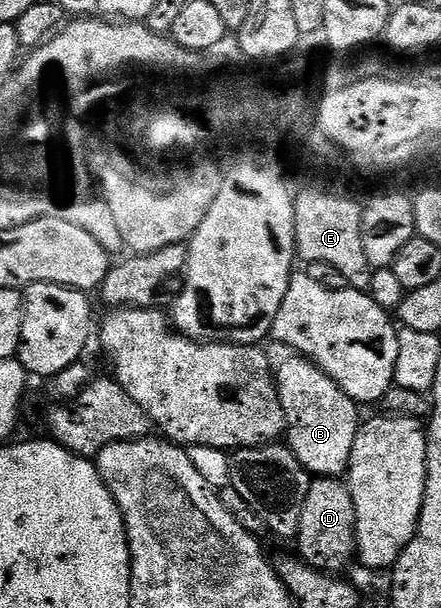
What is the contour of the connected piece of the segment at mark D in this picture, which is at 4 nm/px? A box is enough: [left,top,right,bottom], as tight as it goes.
[295,478,357,573]

